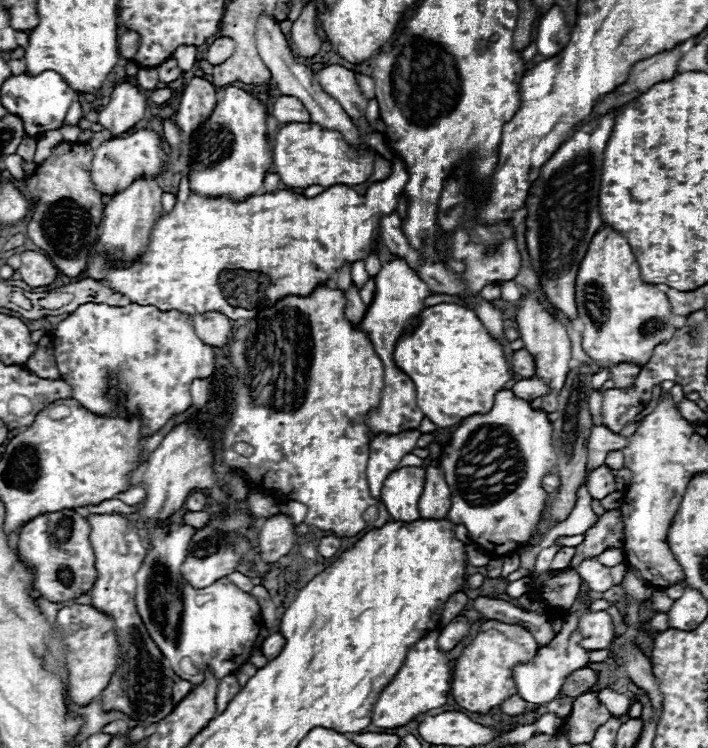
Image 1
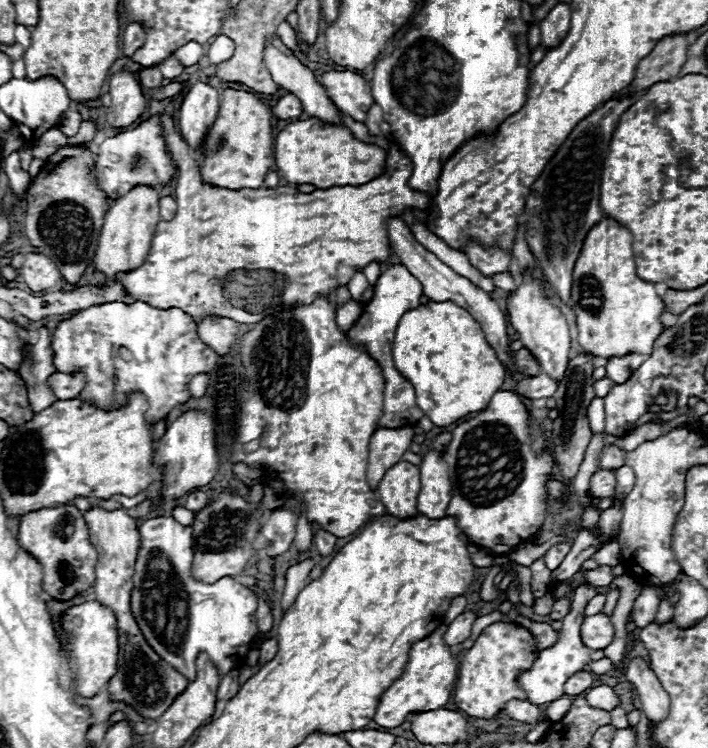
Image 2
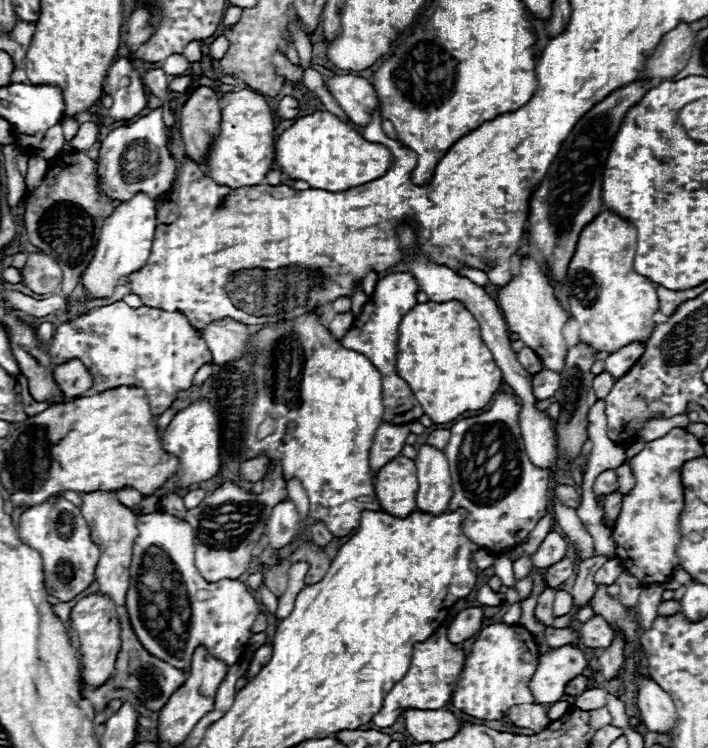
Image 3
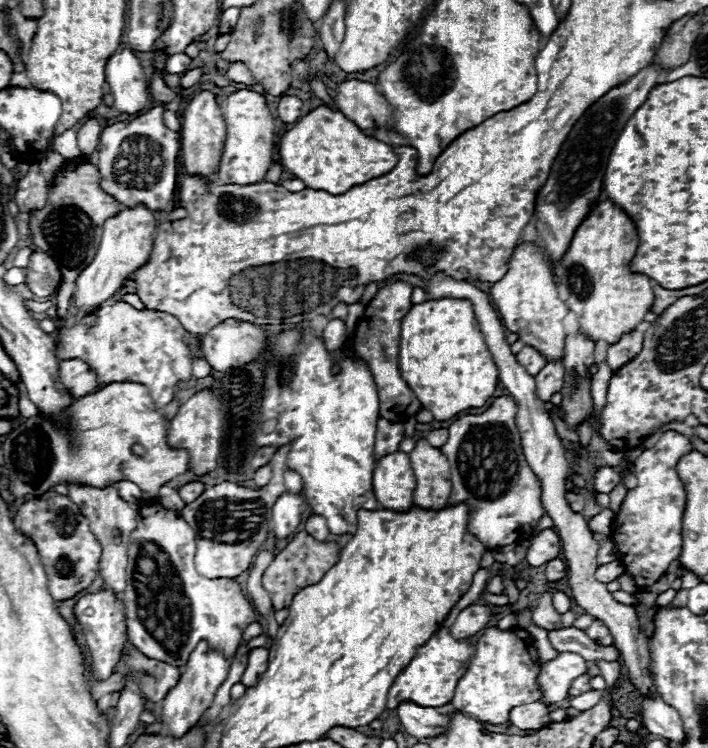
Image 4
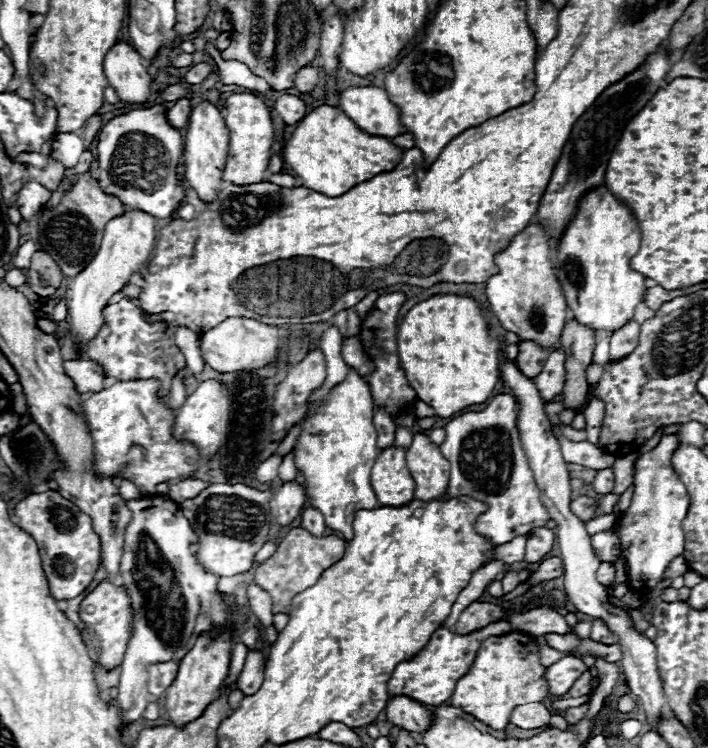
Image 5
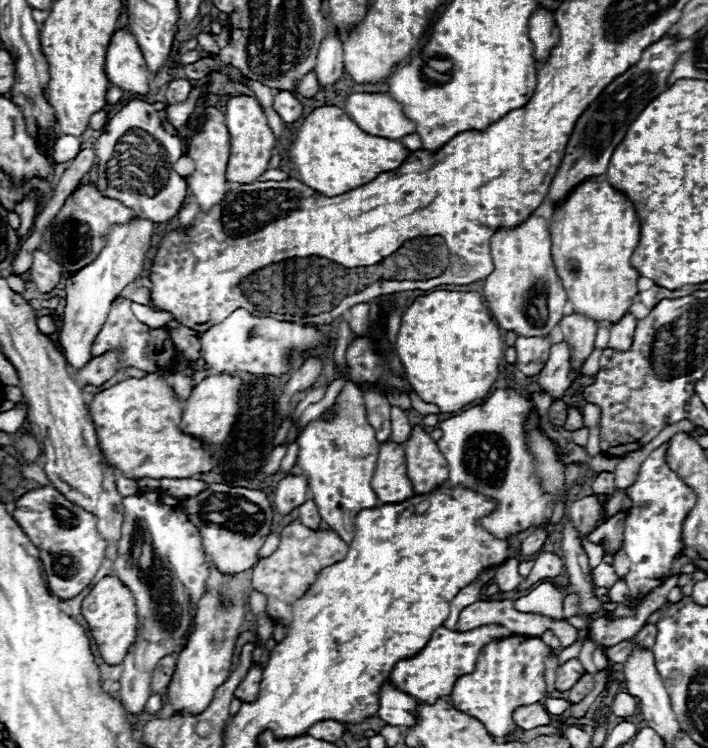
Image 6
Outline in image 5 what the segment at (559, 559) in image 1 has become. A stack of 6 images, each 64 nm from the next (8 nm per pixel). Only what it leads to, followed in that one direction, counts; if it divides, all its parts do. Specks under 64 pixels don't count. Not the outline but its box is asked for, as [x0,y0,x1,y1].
[526,526,554,564]

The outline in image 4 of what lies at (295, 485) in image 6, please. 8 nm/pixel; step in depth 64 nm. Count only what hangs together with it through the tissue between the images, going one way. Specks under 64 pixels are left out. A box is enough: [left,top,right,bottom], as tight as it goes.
[272,492,304,540]

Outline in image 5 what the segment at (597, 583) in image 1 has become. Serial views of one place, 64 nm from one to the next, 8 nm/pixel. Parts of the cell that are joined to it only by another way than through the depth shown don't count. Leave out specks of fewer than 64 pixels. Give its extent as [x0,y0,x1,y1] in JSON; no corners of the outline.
[596,562,616,586]

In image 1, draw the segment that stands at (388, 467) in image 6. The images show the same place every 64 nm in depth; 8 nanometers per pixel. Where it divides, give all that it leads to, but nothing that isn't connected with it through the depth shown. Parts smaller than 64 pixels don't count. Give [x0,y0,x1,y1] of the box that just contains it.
[382,466,426,522]

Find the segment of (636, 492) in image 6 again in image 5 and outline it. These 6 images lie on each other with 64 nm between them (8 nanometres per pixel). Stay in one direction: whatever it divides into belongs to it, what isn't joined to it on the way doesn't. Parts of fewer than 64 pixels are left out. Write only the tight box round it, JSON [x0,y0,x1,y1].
[616,434,690,590]

